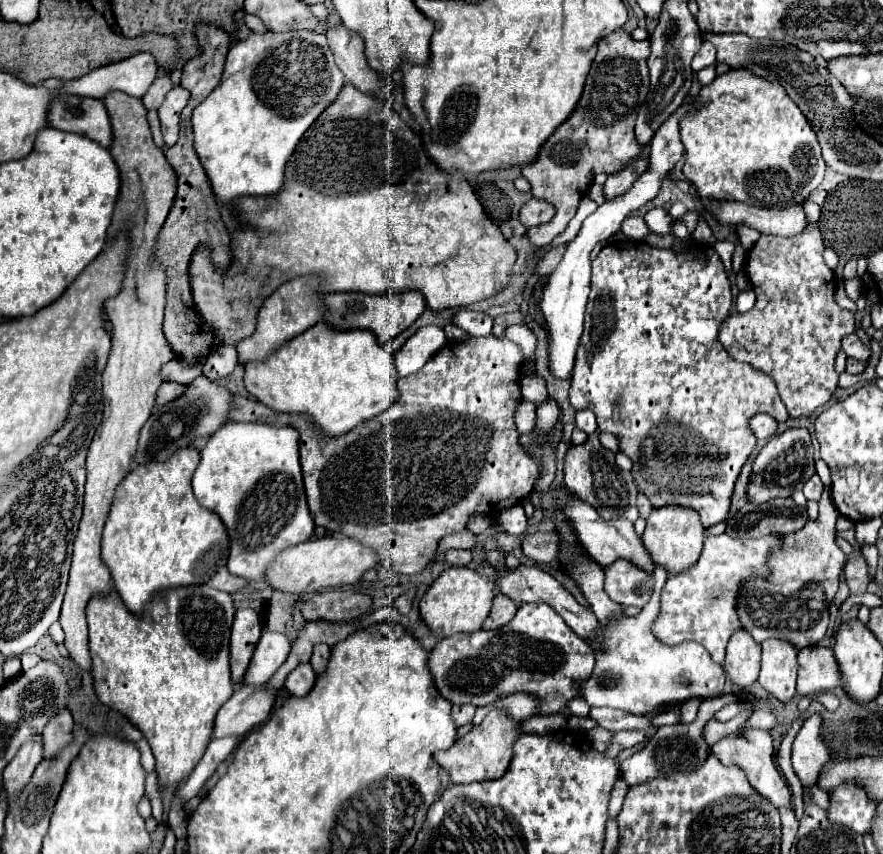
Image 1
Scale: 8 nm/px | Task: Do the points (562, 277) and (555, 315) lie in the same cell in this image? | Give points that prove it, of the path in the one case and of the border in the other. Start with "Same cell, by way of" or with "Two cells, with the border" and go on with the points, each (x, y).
Same cell, by way of (561, 296)

